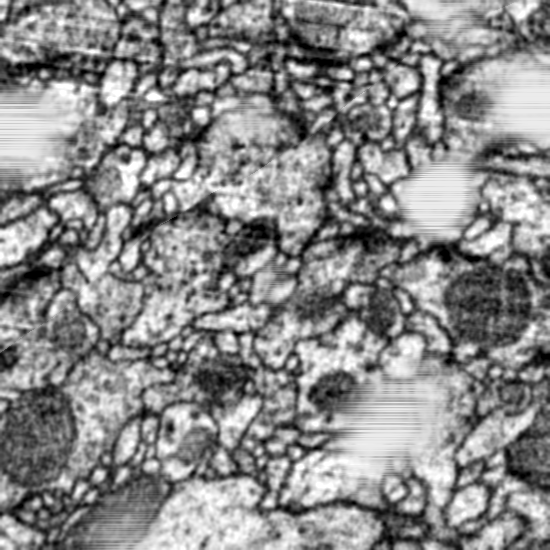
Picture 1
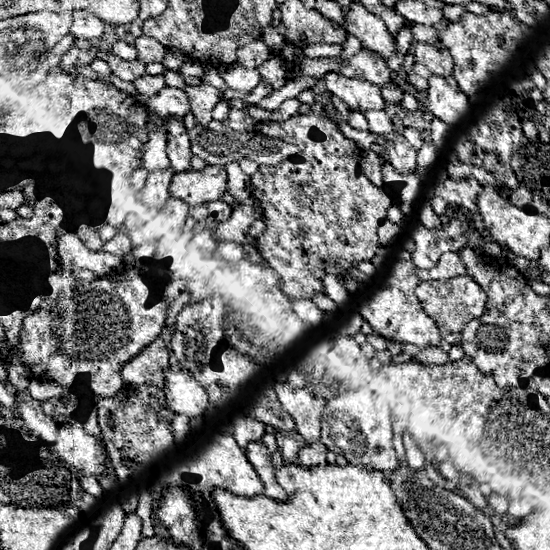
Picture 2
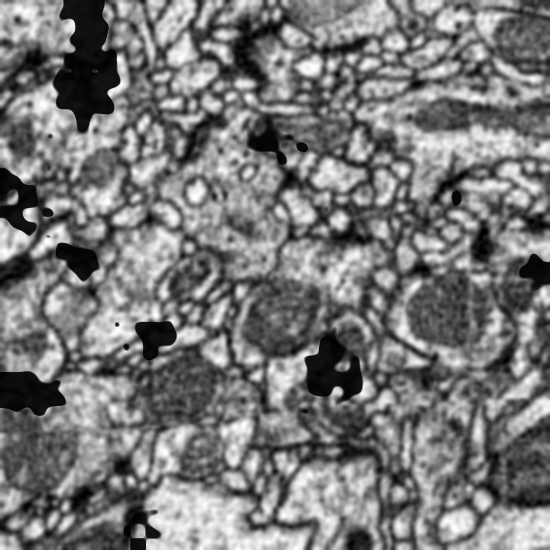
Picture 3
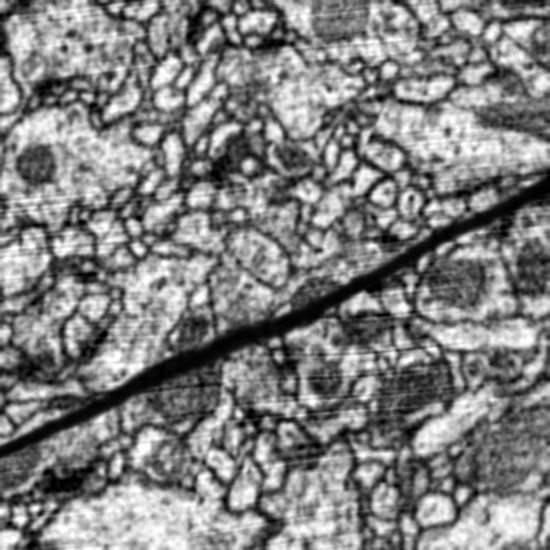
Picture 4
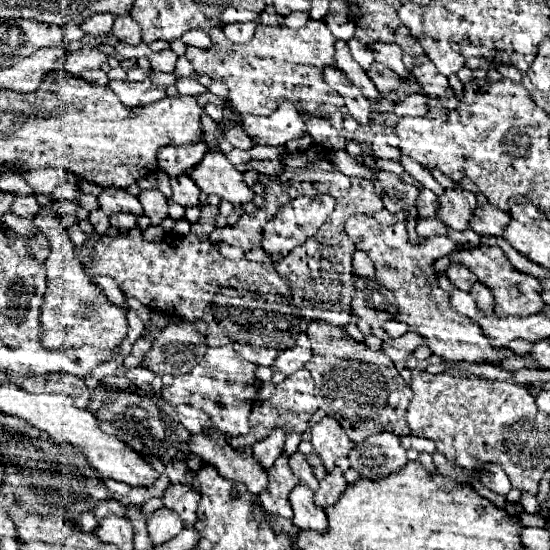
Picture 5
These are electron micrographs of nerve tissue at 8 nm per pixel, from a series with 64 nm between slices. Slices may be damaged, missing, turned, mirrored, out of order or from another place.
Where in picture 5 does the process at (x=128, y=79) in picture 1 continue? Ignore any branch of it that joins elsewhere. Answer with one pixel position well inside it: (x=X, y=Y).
(x=434, y=84)

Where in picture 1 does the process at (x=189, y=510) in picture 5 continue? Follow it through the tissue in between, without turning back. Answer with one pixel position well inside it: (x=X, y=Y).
(x=394, y=488)

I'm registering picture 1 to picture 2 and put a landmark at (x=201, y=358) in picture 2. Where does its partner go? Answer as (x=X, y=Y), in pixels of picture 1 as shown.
(x=379, y=333)

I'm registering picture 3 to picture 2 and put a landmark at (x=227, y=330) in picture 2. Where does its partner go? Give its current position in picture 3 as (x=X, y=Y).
(x=317, y=320)

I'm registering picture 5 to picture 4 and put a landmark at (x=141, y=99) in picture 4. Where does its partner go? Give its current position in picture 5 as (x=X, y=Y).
(x=408, y=77)

